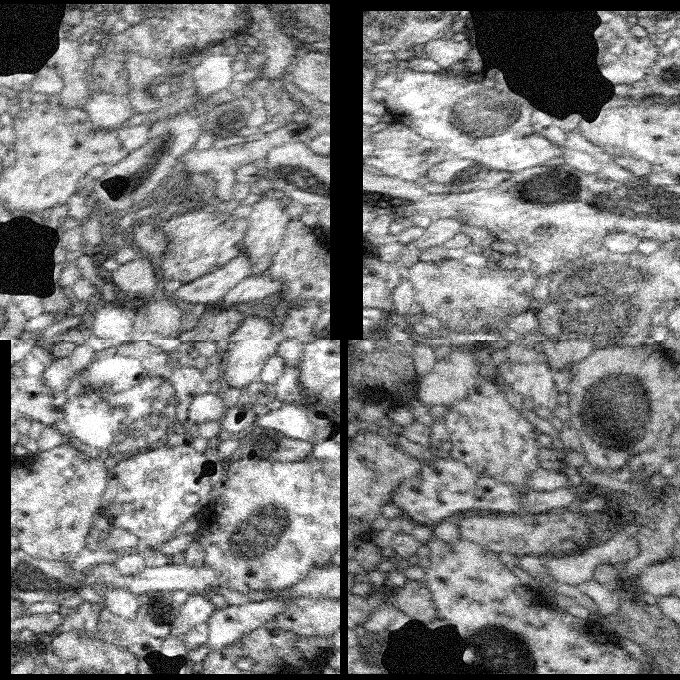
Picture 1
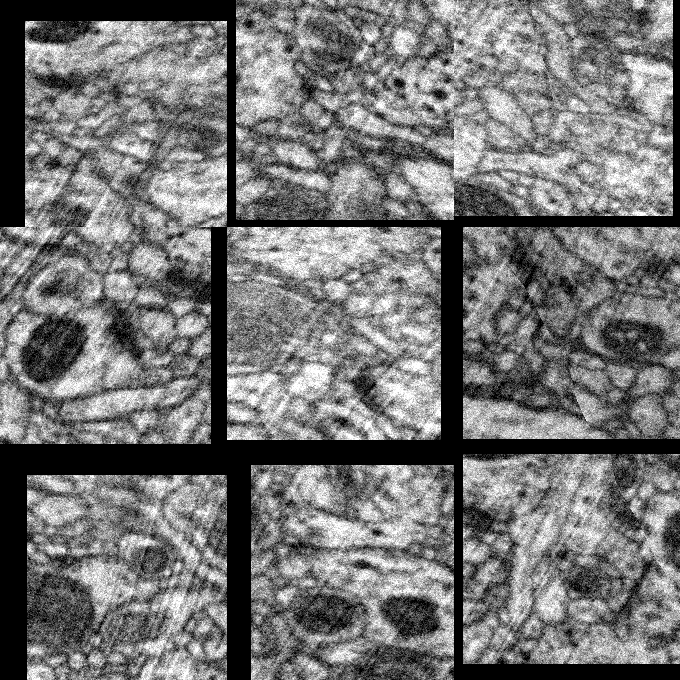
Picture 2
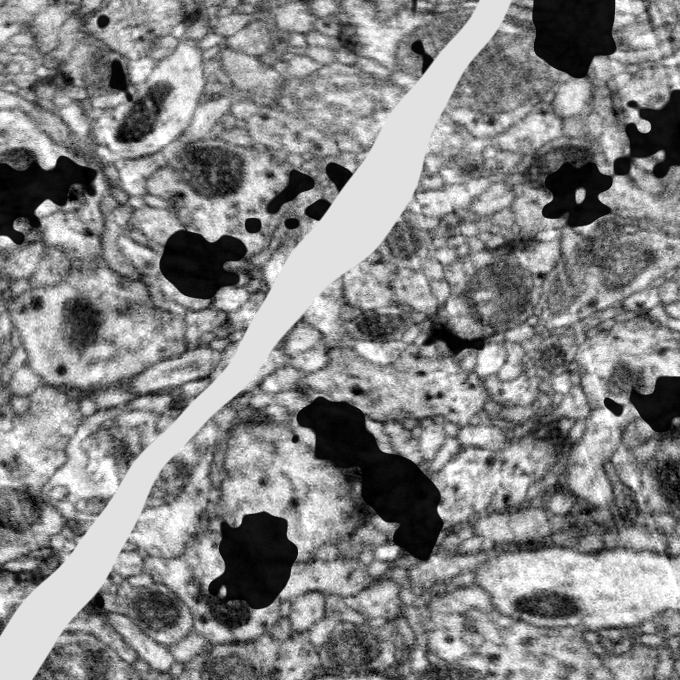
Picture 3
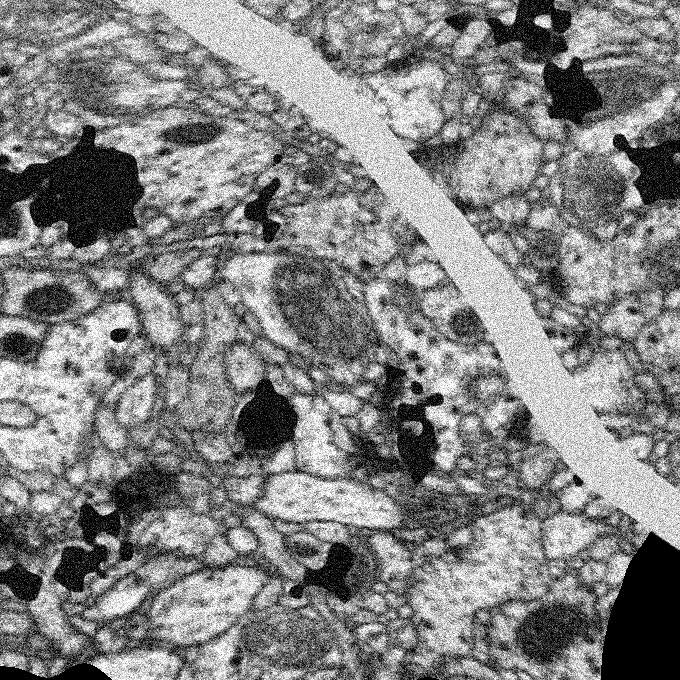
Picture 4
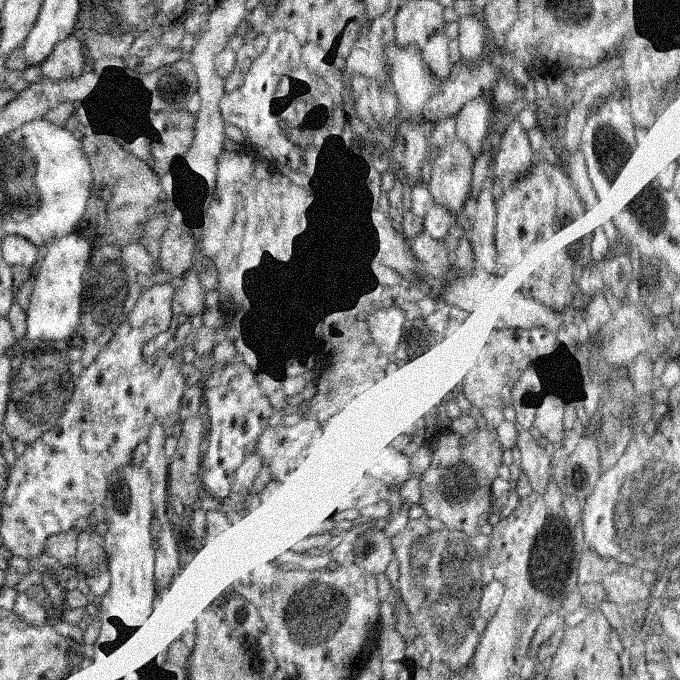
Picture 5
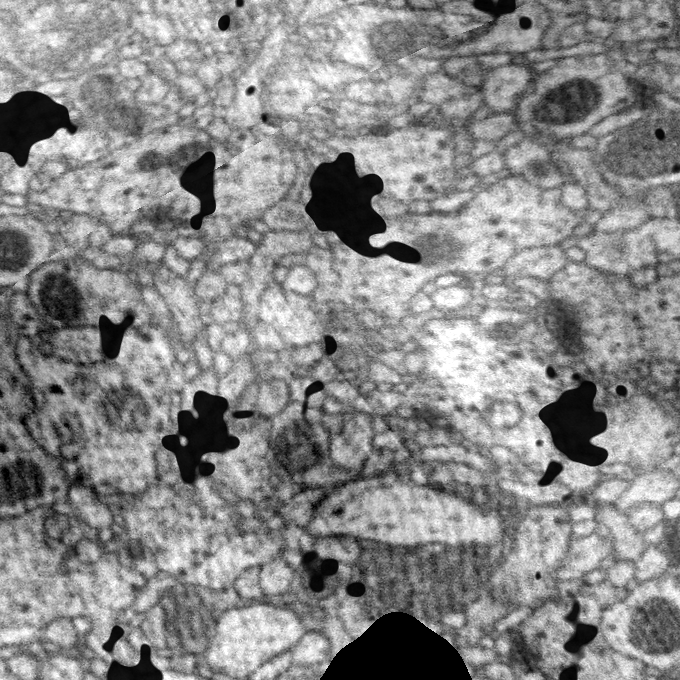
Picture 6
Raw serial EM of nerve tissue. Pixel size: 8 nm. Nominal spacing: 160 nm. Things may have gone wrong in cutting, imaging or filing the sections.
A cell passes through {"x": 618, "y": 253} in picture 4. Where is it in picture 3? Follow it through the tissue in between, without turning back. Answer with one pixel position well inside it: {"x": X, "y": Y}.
{"x": 635, "y": 368}

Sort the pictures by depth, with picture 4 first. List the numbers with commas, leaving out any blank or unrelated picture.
4, 6, 2, 3, 5, 1

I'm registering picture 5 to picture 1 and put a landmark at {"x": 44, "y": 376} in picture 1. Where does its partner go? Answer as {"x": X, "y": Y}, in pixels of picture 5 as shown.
{"x": 425, "y": 8}

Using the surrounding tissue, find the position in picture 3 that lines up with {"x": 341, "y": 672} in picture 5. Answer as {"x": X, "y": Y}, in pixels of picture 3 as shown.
{"x": 679, "y": 355}

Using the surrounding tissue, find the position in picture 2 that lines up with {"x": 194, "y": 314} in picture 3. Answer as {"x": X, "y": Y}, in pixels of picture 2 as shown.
{"x": 156, "y": 341}

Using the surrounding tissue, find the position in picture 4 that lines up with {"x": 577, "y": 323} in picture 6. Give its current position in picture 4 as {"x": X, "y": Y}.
{"x": 556, "y": 275}

